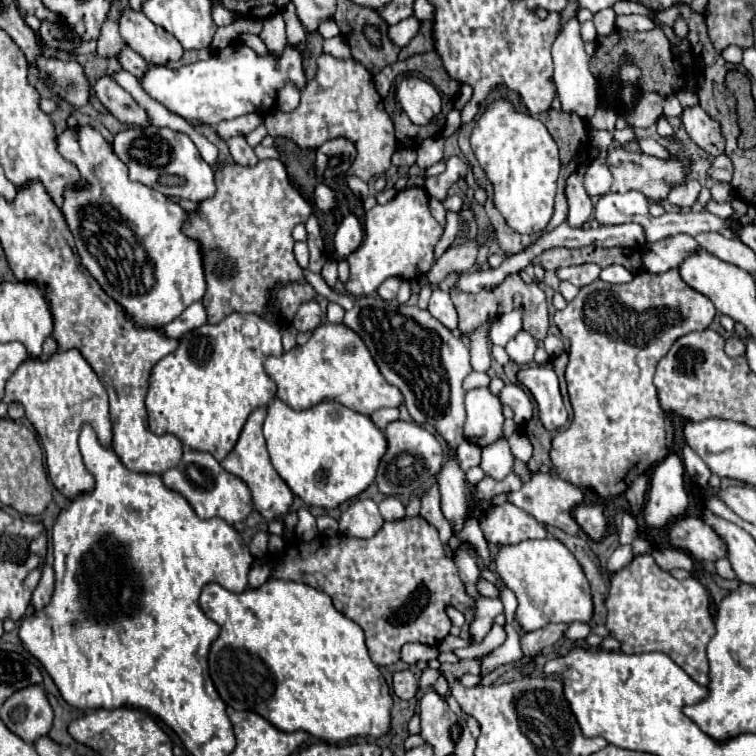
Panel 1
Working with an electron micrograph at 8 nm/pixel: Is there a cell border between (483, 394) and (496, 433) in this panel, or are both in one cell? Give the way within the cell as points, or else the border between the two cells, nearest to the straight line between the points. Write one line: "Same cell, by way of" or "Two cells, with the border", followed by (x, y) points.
Same cell, by way of (490, 414)

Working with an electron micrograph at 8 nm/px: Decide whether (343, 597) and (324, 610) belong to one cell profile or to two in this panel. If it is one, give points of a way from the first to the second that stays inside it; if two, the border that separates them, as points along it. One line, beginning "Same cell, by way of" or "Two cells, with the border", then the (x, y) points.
Two cells, with the border (310, 587), (314, 587), (314, 589), (329, 595), (334, 607), (340, 613), (356, 622)

